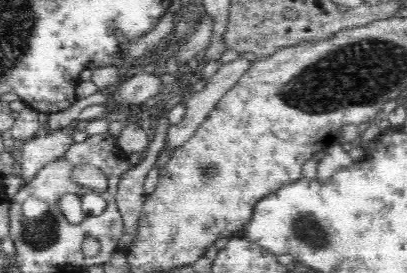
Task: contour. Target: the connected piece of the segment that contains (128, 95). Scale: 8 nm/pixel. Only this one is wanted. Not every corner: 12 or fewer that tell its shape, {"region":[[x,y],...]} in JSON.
{"region":[[136,73],[112,88],[114,104],[143,104],[163,85],[154,73]]}

